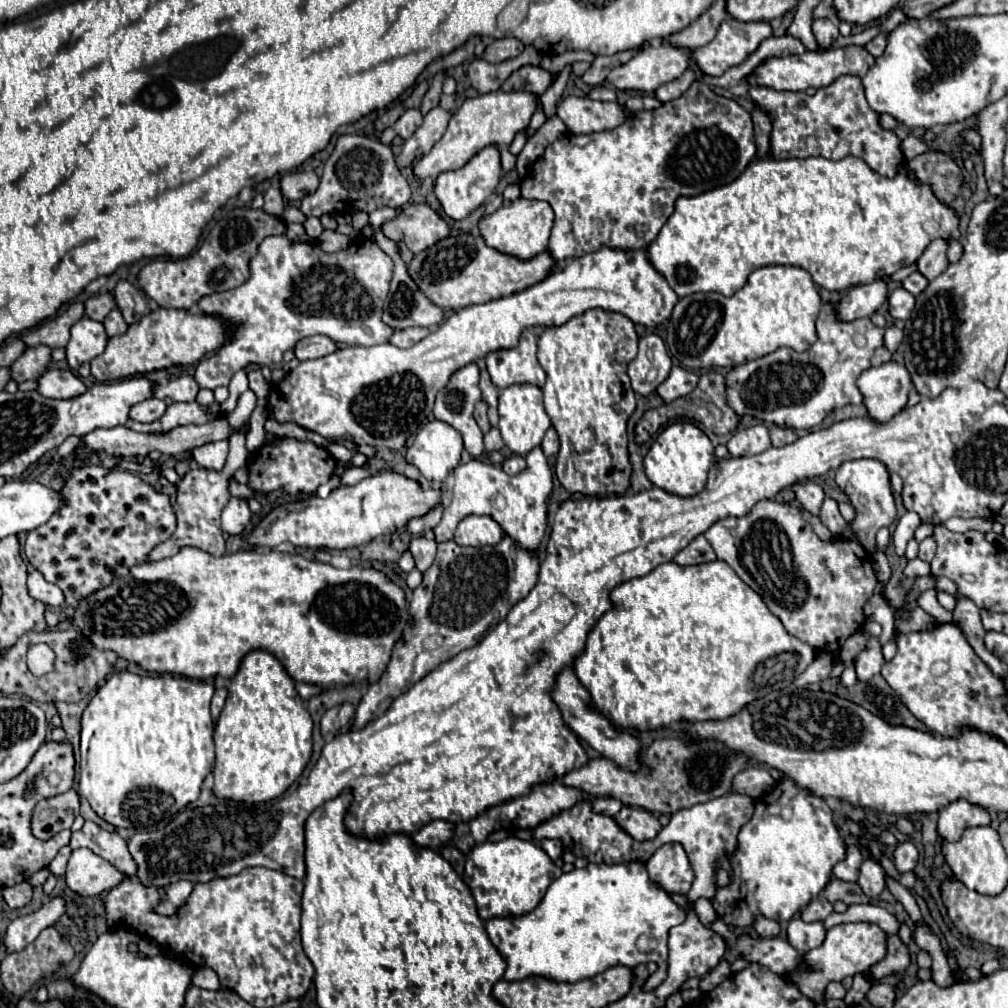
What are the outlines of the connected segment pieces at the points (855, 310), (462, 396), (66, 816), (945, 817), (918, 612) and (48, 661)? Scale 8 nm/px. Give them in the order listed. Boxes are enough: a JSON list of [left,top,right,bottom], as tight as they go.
[[837,281,887,321],[433,363,485,459],[31,789,79,841],[937,799,991,841],[897,607,937,633],[27,644,55,675]]

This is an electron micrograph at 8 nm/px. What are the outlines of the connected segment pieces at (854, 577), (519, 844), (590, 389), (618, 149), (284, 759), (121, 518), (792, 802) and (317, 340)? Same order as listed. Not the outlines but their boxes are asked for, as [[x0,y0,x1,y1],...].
[[705,499,877,655],[463,837,563,921],[537,309,637,497],[519,81,755,261],[213,651,313,803],[25,465,175,599],[713,779,845,925],[295,335,337,361]]

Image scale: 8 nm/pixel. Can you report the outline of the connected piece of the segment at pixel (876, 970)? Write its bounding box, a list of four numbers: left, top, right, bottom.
[871,935,909,981]

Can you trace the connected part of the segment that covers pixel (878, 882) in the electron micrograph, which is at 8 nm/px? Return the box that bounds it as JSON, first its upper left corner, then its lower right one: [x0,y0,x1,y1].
[857,859,885,901]

